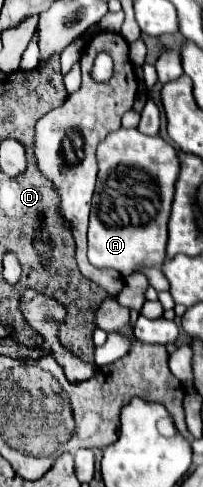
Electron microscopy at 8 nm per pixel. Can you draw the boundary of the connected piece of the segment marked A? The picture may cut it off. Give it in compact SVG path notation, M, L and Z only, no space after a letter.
M125 129L109 133L97 149L99 175L93 195L93 209L89 219L89 249L87 257L95 267L111 267L123 277L131 275L135 267L159 267L165 261L167 223L171 215L171 203L175 195L175 181L179 177L177 151L163 137L149 137L137 129Z

